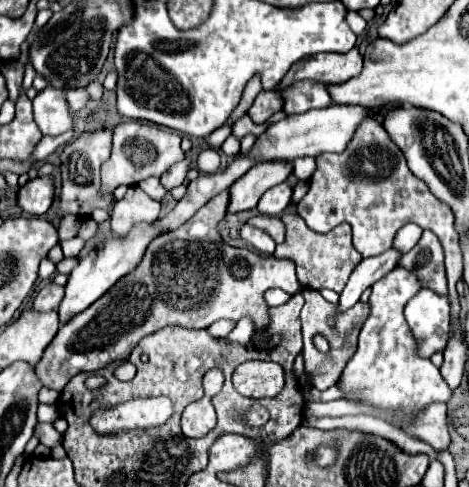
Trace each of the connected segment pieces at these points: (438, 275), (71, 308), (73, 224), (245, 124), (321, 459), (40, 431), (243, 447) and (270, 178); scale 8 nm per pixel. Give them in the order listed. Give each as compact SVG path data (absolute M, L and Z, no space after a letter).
M423 231L419 243L403 255L399 267L411 267L419 275L423 287L447 295L447 279L443 265L443 247L433 231Z
M141 223L139 227L135 227L135 231L131 231L129 235L125 235L123 239L107 239L105 245L97 247L95 251L91 251L87 257L83 257L79 261L79 265L71 271L69 281L65 285L65 297L57 309L59 313L59 321L61 325L67 323L71 317L75 317L77 313L85 311L89 305L93 305L109 287L113 287L123 275L131 273L139 259L143 257L143 251L147 249L147 245L161 235L159 227L155 227L153 223Z
M63 219L59 225L59 239L71 239L79 231L79 221L77 219Z
M247 115L241 117L241 119L233 125L233 135L235 135L237 139L243 139L245 135L251 135L251 123L249 123L249 117L247 117Z
M321 447L321 449L317 451L317 455L315 455L315 463L319 463L321 467L331 465L333 461L335 461L335 451L329 449L329 447Z
M37 423L35 435L37 435L39 441L41 441L45 447L49 447L49 449L61 445L61 433L57 433L57 429L55 429L53 425L49 425L49 423Z
M223 435L209 451L211 471L231 471L257 457L257 443L243 435Z
M259 161L255 163L241 179L237 179L231 185L231 201L229 201L229 213L239 213L247 209L255 209L261 195L287 181L291 175L291 163L289 161Z

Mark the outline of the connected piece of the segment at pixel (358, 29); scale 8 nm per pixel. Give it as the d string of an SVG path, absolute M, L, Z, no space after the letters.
M353 11L347 13L347 23L349 23L349 27L353 29L355 35L361 35L361 33L365 31L365 27L367 27L365 19L363 19L359 13L353 13Z

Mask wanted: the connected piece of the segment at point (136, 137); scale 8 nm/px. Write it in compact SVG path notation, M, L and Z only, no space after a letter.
M123 121L113 129L113 153L101 167L103 191L115 191L119 185L137 185L147 177L161 177L171 165L183 159L179 132L152 122Z

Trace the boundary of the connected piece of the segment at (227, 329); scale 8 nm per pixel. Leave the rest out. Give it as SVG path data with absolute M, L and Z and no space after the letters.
M219 319L219 321L215 321L211 327L209 327L209 333L213 335L213 337L227 337L233 329L235 329L235 321L231 321L231 319Z

